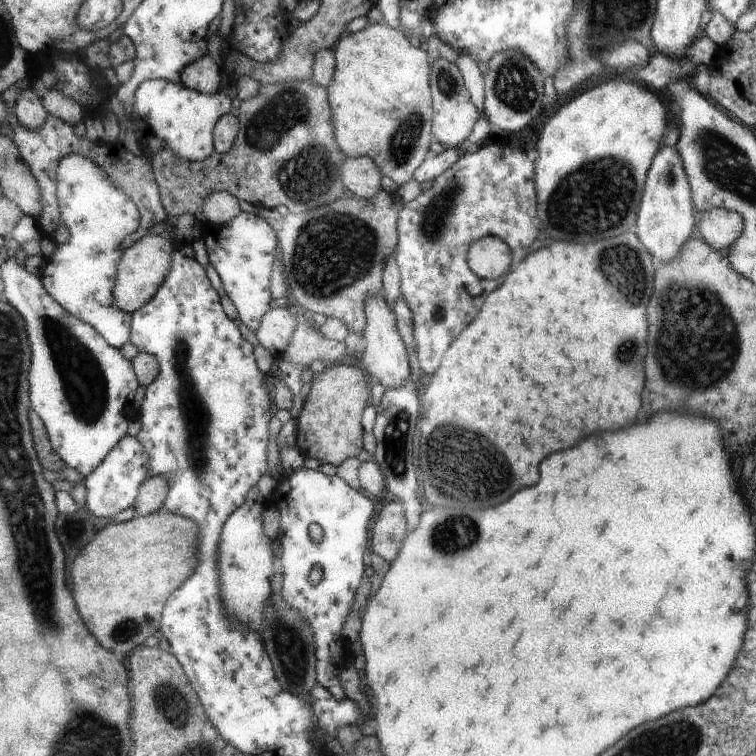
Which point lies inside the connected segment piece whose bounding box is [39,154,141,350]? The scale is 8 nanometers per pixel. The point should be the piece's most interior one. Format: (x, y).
(81, 275)

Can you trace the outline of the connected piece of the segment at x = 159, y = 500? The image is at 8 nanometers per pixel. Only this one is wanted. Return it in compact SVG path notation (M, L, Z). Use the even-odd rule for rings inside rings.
M154 476L145 480L140 496L132 507L135 516L147 516L165 509L165 500L169 496L169 480L165 476Z

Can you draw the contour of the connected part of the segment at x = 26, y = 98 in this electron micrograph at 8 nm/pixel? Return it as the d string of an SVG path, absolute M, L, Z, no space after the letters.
M31 84L20 90L17 102L15 102L15 113L19 122L29 130L41 128L48 116L43 99L37 96Z

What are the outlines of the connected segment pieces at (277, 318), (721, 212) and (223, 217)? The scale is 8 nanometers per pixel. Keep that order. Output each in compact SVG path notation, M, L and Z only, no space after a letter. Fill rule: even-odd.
M277 307L269 310L257 330L259 343L271 353L274 360L283 358L287 344L291 342L297 330L297 312L287 307Z
M711 208L699 212L699 221L694 235L709 248L724 253L741 234L741 218L733 212L721 208Z
M219 191L205 200L202 214L206 222L214 226L229 223L233 218L240 216L246 208L231 192Z

